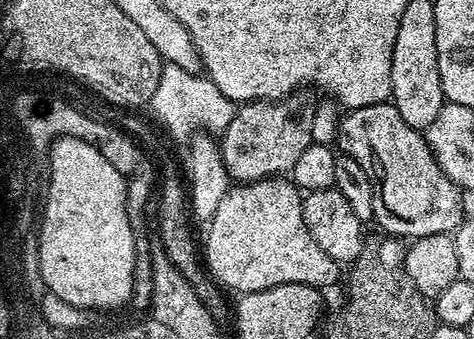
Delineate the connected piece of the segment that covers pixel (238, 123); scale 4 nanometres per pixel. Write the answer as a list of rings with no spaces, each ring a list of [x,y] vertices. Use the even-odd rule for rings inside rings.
[[[290,95],[276,101],[247,101],[236,110],[230,125],[220,134],[223,163],[237,183],[261,181],[264,177],[292,174],[299,155],[314,144],[313,109],[302,95]]]

